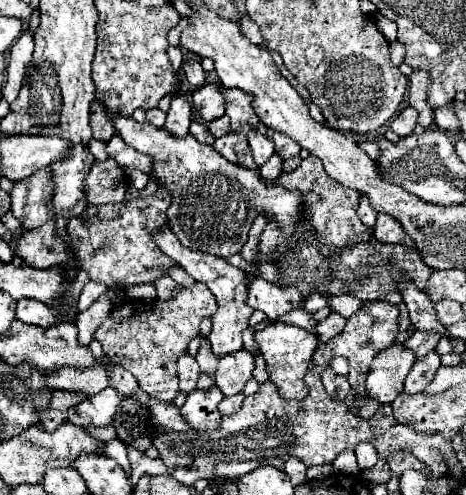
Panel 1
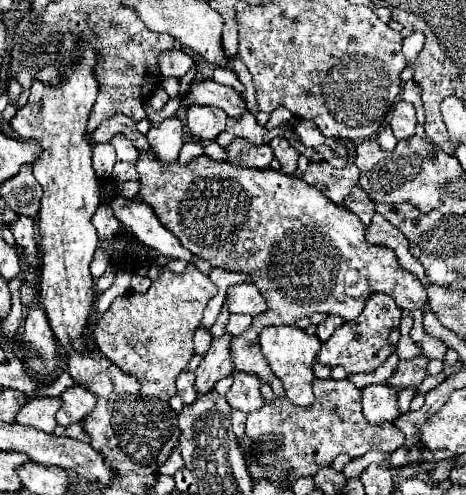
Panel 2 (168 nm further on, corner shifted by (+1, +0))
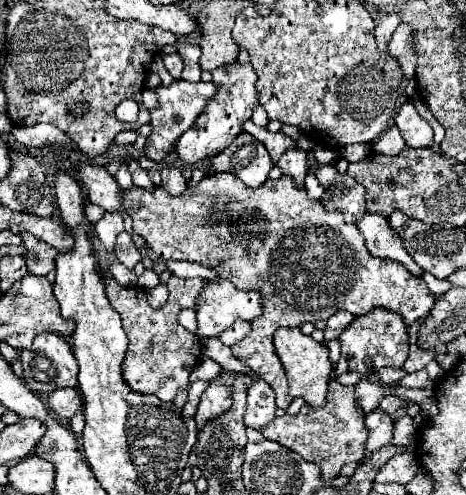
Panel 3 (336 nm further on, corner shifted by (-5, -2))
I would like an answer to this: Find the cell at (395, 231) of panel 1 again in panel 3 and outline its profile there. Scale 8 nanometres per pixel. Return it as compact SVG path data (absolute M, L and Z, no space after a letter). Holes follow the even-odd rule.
M367 213L359 223L357 223L359 231L365 237L365 245L369 249L371 255L375 257L385 257L385 259L393 259L399 261L407 267L407 271L415 277L423 275L423 269L419 265L415 265L415 261L411 259L411 255L405 251L403 247L403 237L395 235L395 231L391 231L389 219L385 215L375 215L375 213Z

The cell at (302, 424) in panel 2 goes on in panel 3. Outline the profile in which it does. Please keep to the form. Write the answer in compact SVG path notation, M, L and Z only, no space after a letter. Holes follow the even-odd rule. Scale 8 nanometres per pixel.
M333 379L329 381L325 407L313 409L309 405L303 405L297 415L277 417L275 421L271 421L271 425L263 427L261 433L267 439L281 443L283 447L299 453L305 461L315 463L321 471L321 479L335 479L345 463L349 461L359 463L365 457L367 427L363 421L365 421L365 413L355 399L355 387L353 385L343 387Z

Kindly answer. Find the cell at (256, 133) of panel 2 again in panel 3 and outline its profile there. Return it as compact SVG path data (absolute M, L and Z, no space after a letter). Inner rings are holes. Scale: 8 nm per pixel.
M253 121L243 123L243 131L249 133L249 135L253 135L255 139L259 139L259 141L267 147L267 151L269 151L269 155L273 157L275 163L279 161L279 157L281 157L287 149L295 147L295 143L293 143L291 137L287 137L287 135L283 135L283 133L271 133L267 127L257 127Z

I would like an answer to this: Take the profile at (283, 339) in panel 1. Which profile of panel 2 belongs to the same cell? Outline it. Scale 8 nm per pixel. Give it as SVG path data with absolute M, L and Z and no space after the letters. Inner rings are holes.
M295 325L265 327L261 331L259 339L261 339L261 353L267 359L275 377L281 379L289 401L293 401L295 405L301 405L301 407L311 407L315 401L313 389L311 389L311 383L315 379L313 361L321 349L321 341L315 335L307 335L303 329L299 329Z

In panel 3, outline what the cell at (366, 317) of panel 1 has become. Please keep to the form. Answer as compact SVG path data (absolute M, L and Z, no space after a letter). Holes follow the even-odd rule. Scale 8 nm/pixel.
M375 307L369 313L355 317L351 325L341 333L341 359L335 367L335 373L347 373L347 371L373 371L381 367L395 367L401 369L407 353L409 353L409 337L407 337L407 325L399 313Z

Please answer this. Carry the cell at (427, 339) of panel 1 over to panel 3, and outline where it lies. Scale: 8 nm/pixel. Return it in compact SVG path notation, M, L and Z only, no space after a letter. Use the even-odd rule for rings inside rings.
M385 395L383 397L383 401L381 401L381 405L379 405L383 411L387 411L389 415L391 415L391 419L393 421L397 421L399 417L403 417L405 415L405 399L403 397L399 397L399 395Z

